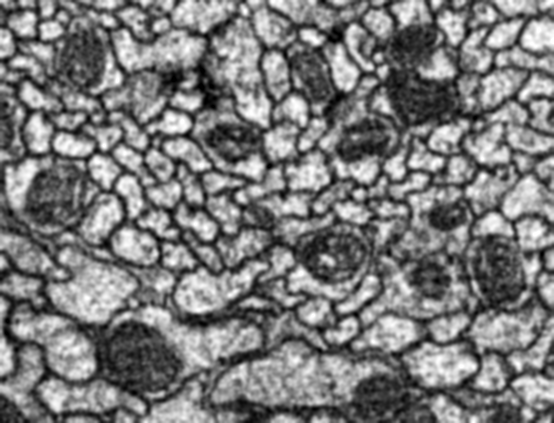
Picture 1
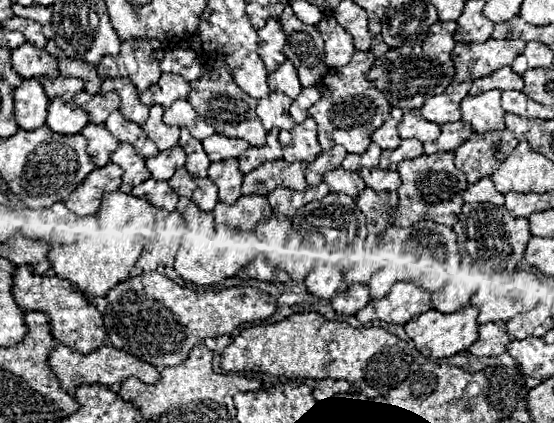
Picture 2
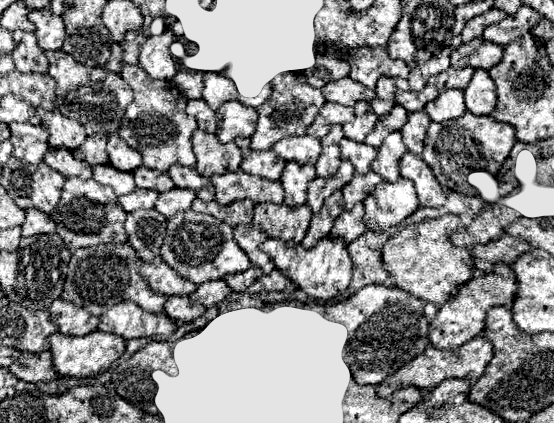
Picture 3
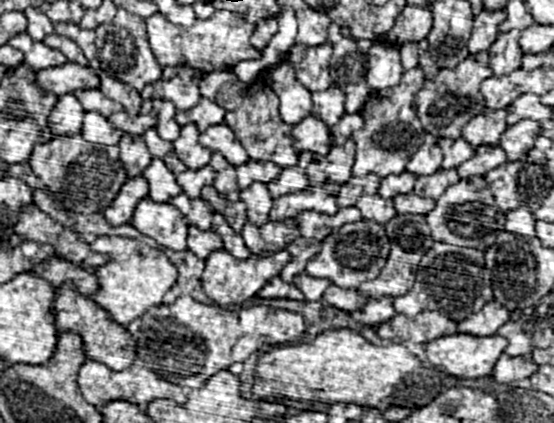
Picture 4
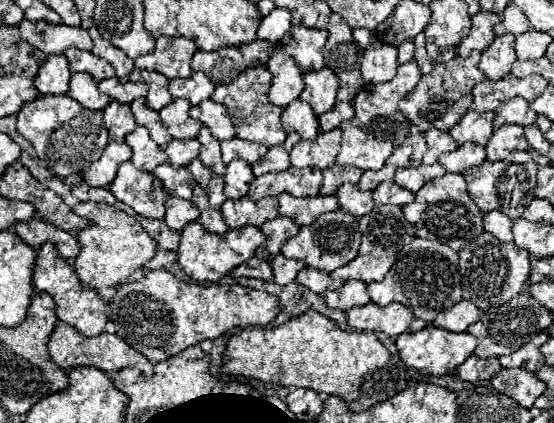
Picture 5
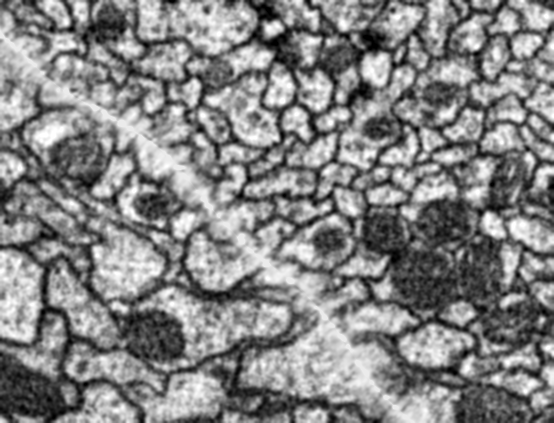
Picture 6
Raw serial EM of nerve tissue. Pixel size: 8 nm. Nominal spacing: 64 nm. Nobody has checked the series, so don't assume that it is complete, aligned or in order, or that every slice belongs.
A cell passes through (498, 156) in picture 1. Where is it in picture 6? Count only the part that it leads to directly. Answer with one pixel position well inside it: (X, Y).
(504, 138)

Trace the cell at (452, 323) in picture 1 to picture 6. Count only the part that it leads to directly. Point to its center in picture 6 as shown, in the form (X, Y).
(458, 315)

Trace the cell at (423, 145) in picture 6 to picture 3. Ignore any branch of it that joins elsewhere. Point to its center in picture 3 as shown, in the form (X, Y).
(94, 153)

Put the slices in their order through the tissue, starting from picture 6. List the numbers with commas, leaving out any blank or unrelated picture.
6, 5, 4, 3, 2, 1

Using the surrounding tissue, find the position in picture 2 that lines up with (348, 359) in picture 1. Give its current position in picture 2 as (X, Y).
(354, 332)

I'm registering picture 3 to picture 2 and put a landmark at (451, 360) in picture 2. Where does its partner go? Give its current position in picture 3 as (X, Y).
(76, 386)

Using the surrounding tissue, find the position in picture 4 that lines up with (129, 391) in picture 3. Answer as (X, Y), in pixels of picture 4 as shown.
(418, 398)

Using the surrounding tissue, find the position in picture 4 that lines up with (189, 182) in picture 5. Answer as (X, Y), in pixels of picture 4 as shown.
(209, 208)

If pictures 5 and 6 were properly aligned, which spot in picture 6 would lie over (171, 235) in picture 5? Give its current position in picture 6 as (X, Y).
(177, 248)

